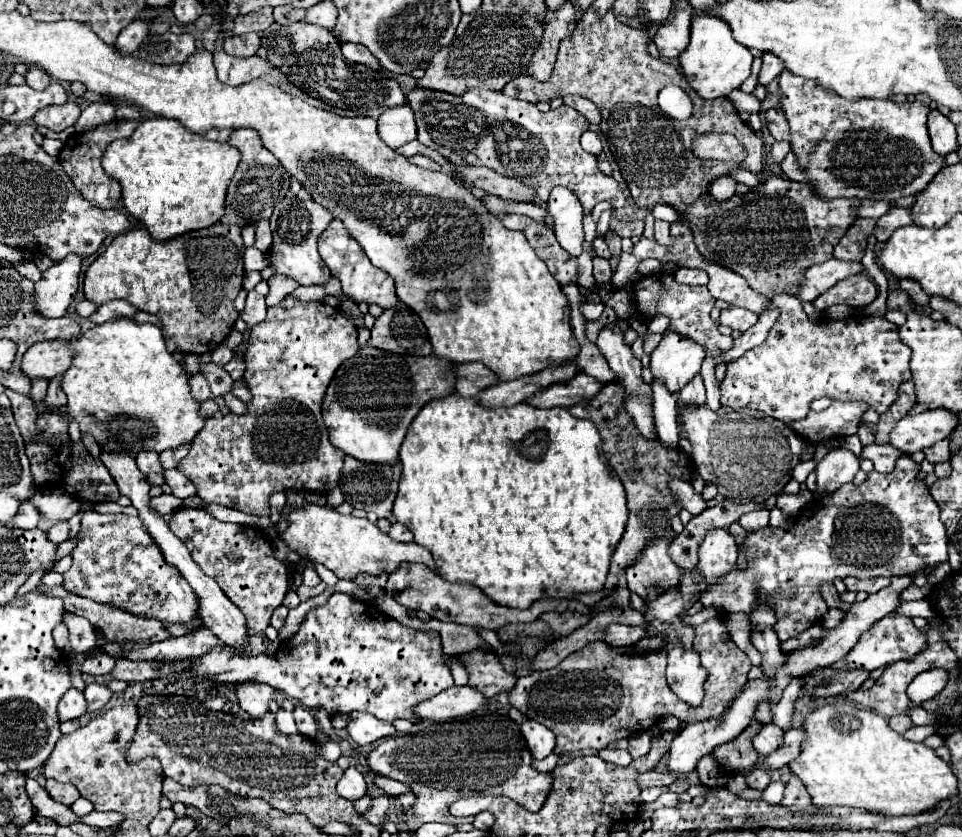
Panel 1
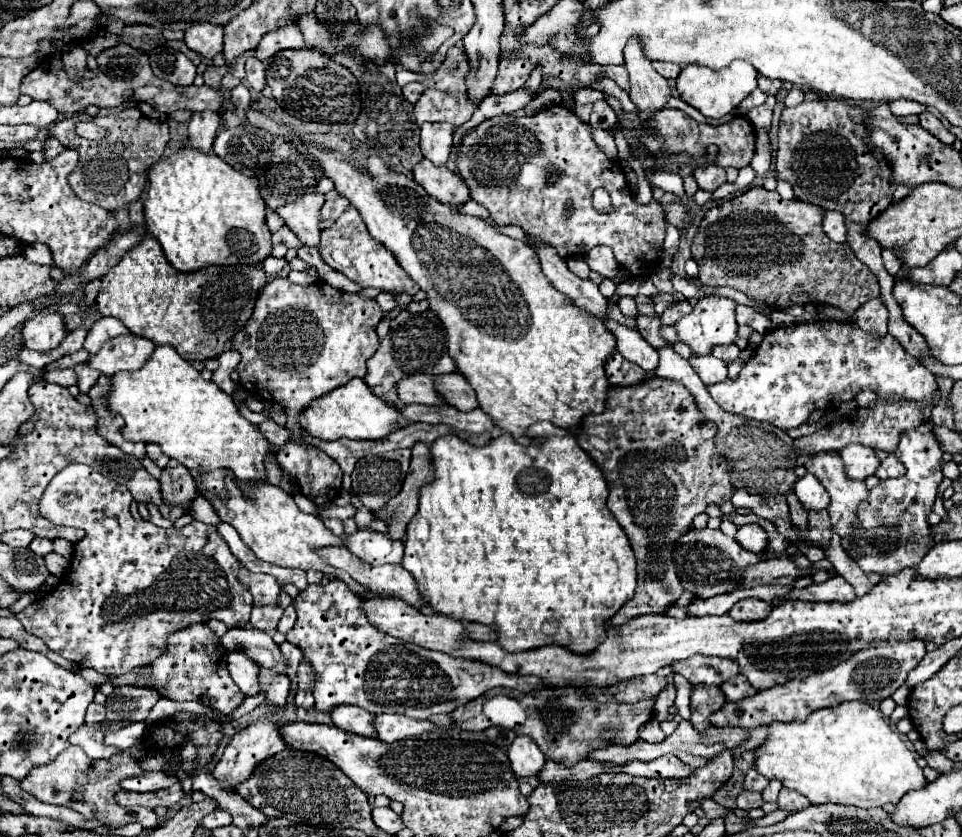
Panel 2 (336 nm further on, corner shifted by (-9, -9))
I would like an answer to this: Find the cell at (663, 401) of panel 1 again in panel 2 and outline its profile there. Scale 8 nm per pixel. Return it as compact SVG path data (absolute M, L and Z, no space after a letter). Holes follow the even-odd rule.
M607 320L605 324L615 334L615 338L617 338L617 350L621 352L623 358L631 360L633 364L641 366L643 370L651 370L651 372L657 370L657 366L659 366L659 354L657 354L657 350L651 344L647 344L641 338L639 332L633 332L633 330L629 330L629 328L613 322L613 320Z

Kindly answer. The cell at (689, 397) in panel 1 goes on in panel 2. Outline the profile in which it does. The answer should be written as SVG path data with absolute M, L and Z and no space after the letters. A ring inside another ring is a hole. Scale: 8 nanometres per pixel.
M705 356L705 358L689 358L693 370L699 374L703 384L717 384L727 380L727 364L715 356Z

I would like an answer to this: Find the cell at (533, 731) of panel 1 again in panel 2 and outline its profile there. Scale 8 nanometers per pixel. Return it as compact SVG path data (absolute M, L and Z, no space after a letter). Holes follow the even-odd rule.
M517 736L515 742L507 748L507 754L513 766L513 772L521 778L537 776L545 766L545 756L529 736Z

